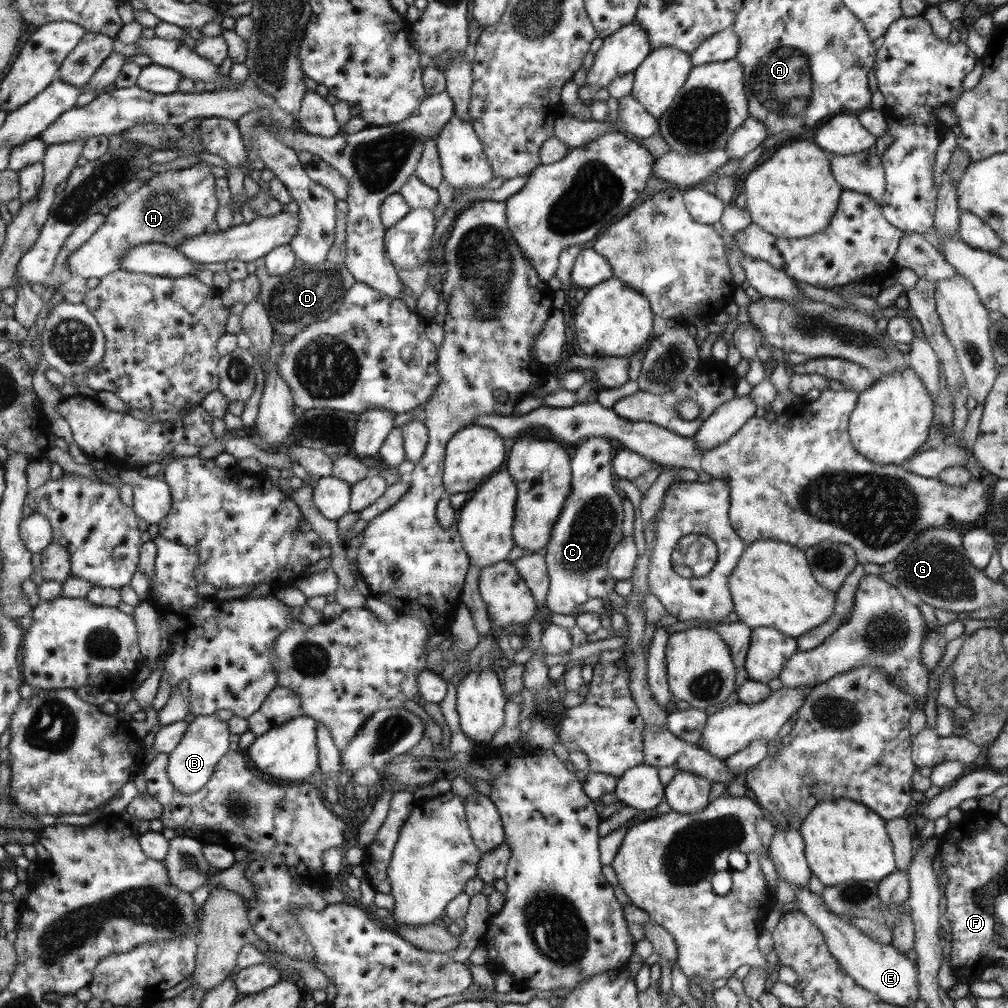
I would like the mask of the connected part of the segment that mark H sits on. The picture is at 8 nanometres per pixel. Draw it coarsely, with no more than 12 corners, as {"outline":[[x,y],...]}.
{"outline":[[210,165],[153,174],[67,267],[103,279],[128,250],[205,232]]}

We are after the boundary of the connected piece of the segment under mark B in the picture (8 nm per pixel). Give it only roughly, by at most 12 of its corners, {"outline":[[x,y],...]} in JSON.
{"outline":[[197,716],[169,754],[182,794],[202,790],[229,751],[227,722]]}

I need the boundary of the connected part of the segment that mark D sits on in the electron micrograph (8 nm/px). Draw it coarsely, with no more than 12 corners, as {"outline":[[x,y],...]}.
{"outline":[[345,263],[258,268],[275,334],[330,318],[356,282]]}

